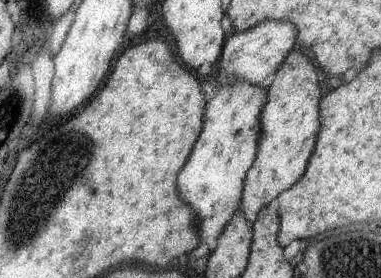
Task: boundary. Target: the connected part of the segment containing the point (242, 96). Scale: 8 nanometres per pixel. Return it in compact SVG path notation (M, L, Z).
M264 20L246 31L237 30L224 42L219 57L220 76L227 78L226 84L218 85L216 96L204 108L201 134L197 137L187 164L177 174L179 198L189 205L198 220L198 235L205 242L210 254L216 249L219 235L240 208L244 180L256 157L257 143L260 135L259 117L263 105L267 104L266 83L274 76L285 57L296 43L297 30L289 22Z

